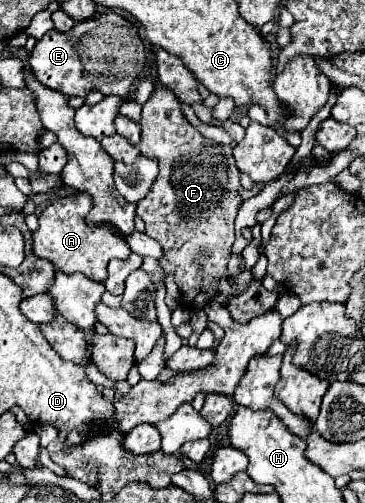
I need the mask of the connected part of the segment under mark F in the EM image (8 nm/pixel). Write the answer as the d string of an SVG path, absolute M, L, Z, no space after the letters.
M157 86L153 96L143 104L139 124L141 124L139 150L143 156L159 160L159 176L153 182L149 194L143 200L139 200L137 214L143 218L147 236L157 240L163 248L163 258L159 258L159 266L163 268L163 276L175 278L175 284L179 286L181 292L179 306L189 312L193 312L193 308L201 310L219 294L219 282L227 274L231 246L235 242L233 222L243 202L237 192L241 182L239 168L235 166L233 158L233 148L201 136L201 132L185 120L175 94L161 86Z

